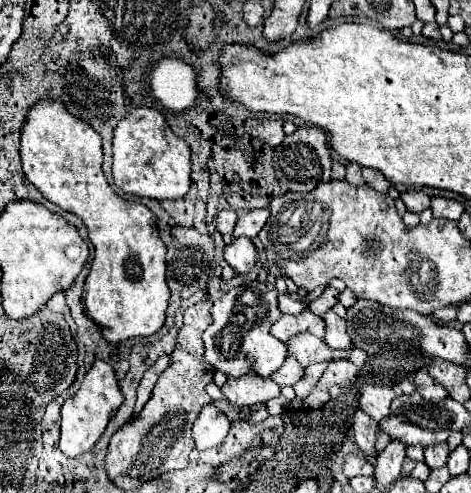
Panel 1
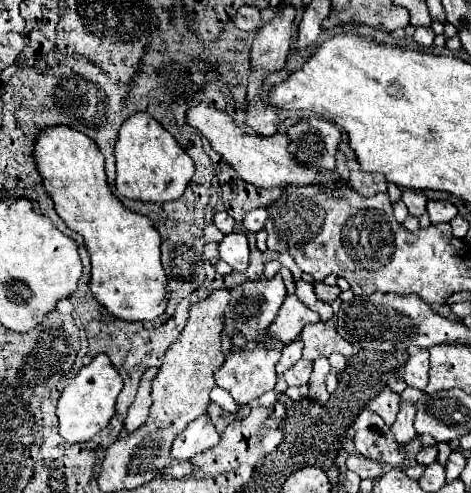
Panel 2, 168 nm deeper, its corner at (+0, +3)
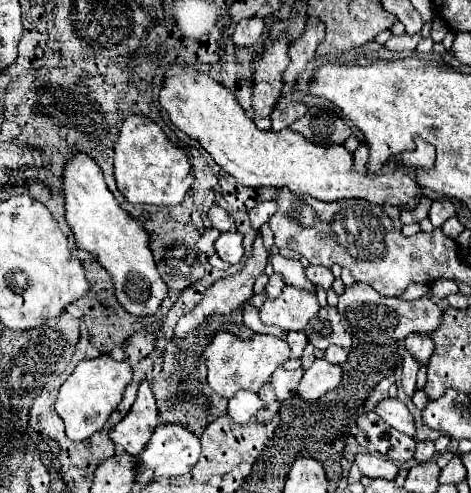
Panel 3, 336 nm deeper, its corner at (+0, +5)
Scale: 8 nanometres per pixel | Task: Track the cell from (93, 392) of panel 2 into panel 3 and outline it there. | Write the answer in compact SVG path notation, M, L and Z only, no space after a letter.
M100 355L96 359L80 361L74 373L64 381L56 399L56 413L66 425L66 435L76 441L84 441L100 431L112 411L122 401L122 393L132 379L132 369L126 361L114 361L110 355Z

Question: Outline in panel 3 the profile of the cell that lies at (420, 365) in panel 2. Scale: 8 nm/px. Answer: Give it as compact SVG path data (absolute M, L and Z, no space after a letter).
M410 335L404 339L404 347L408 349L408 353L420 363L420 365L426 365L432 357L432 349L434 349L434 343L430 339L430 335Z

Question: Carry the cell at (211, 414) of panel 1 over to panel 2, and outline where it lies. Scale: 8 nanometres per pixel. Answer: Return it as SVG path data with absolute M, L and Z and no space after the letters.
M206 415L194 419L184 431L182 435L178 435L172 441L172 457L176 461L188 461L194 455L212 449L214 445L218 445L220 433L214 429L214 425L210 423L210 419Z

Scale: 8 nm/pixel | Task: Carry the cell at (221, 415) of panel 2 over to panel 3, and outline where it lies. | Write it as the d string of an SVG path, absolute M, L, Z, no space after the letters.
M196 329L194 333L188 335L188 339L184 339L184 357L182 357L182 371L188 375L186 381L174 381L166 375L174 375L178 373L178 369L174 369L174 365L168 365L168 359L164 359L164 369L162 373L154 379L152 383L152 391L158 403L158 411L160 411L160 419L164 423L184 423L190 431L194 431L196 435L202 435L206 425L210 425L214 419L218 419L220 415L226 413L226 399L218 397L218 393L214 393L208 383L206 383L206 361L202 357L202 351L208 345L208 333L206 329Z

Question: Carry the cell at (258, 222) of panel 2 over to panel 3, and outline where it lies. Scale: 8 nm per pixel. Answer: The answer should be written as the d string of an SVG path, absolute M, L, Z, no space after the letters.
M266 201L266 203L260 203L260 205L256 205L254 209L250 209L248 215L250 215L250 225L252 225L252 229L258 231L264 223L268 223L268 219L270 219L274 213L276 213L276 203L274 203L274 201Z

